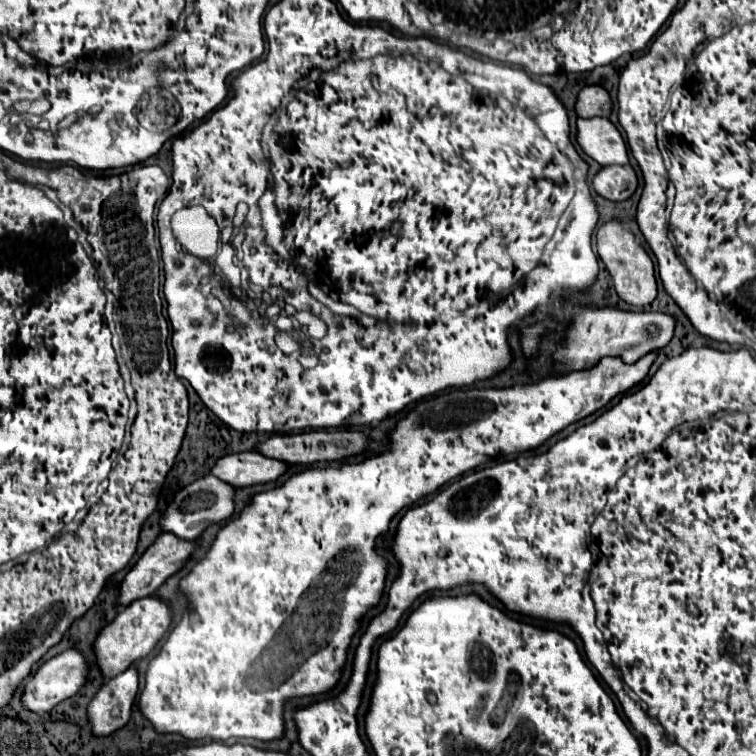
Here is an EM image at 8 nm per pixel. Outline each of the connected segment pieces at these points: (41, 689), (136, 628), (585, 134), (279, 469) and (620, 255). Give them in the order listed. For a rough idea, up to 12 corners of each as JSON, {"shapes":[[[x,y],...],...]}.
{"shapes":[[[77,650],[45,662],[21,694],[25,710],[51,712],[85,684]],[[135,600],[93,642],[103,680],[145,658],[171,624],[169,606]],[[579,118],[577,144],[601,166],[629,154],[609,118]],[[227,454],[211,476],[235,488],[273,482],[285,462]],[[619,220],[597,230],[597,254],[633,306],[657,296],[649,254]]]}

